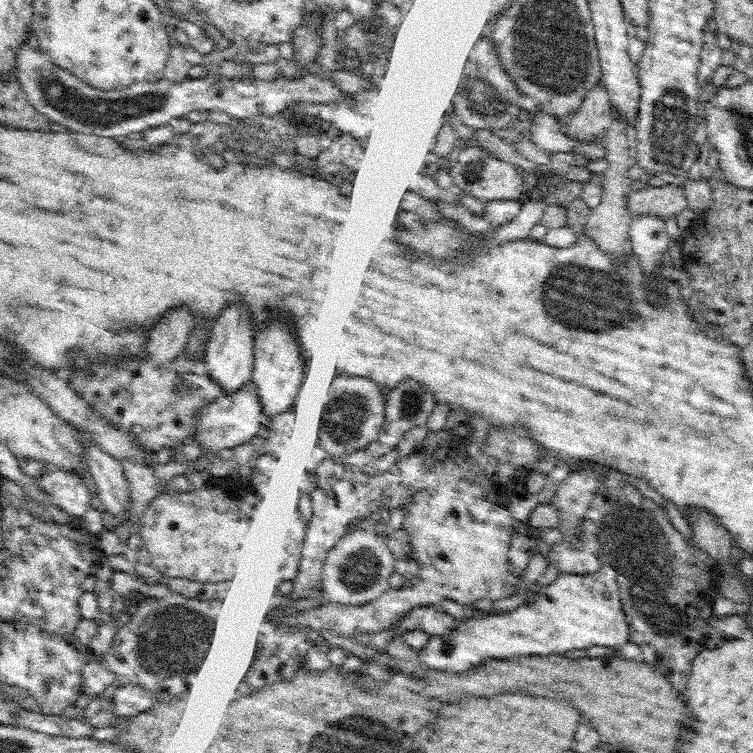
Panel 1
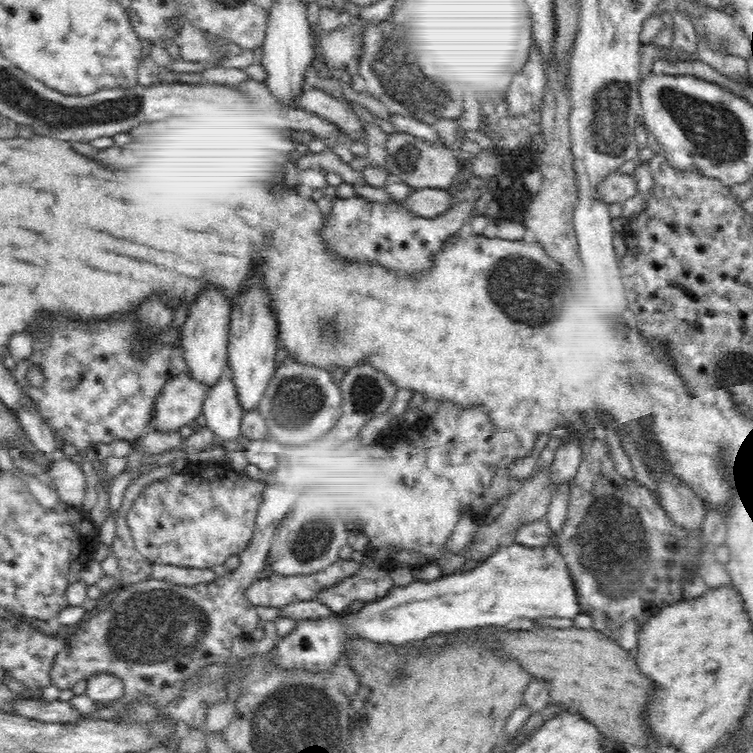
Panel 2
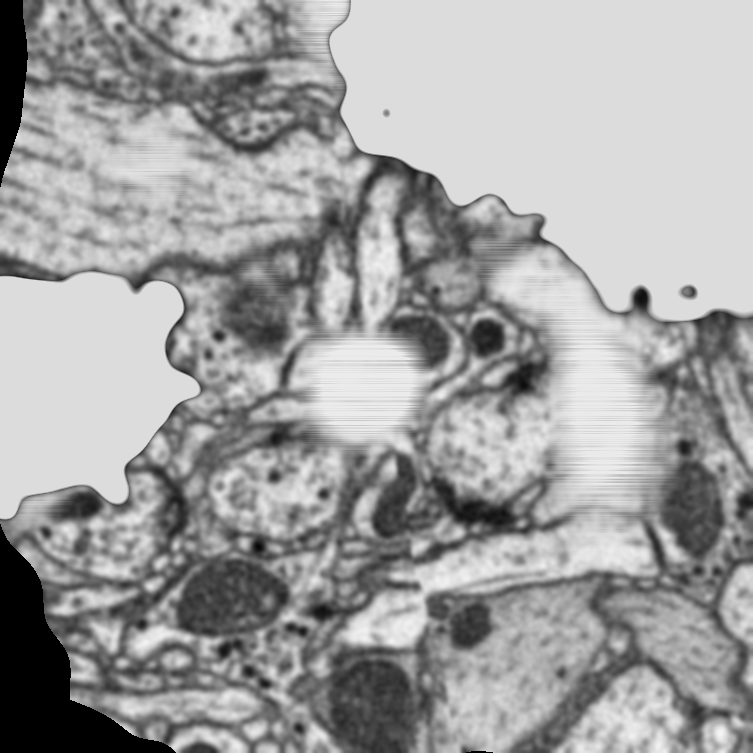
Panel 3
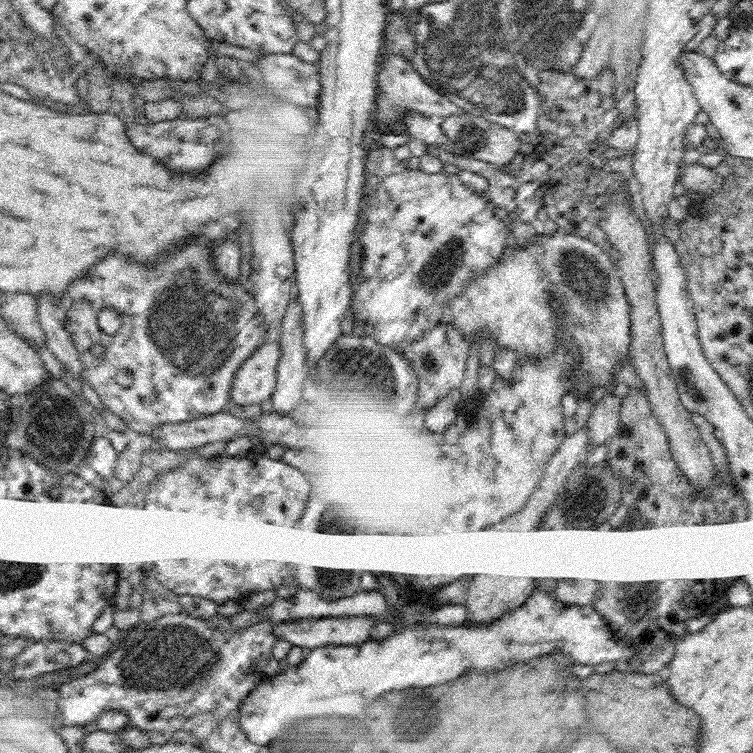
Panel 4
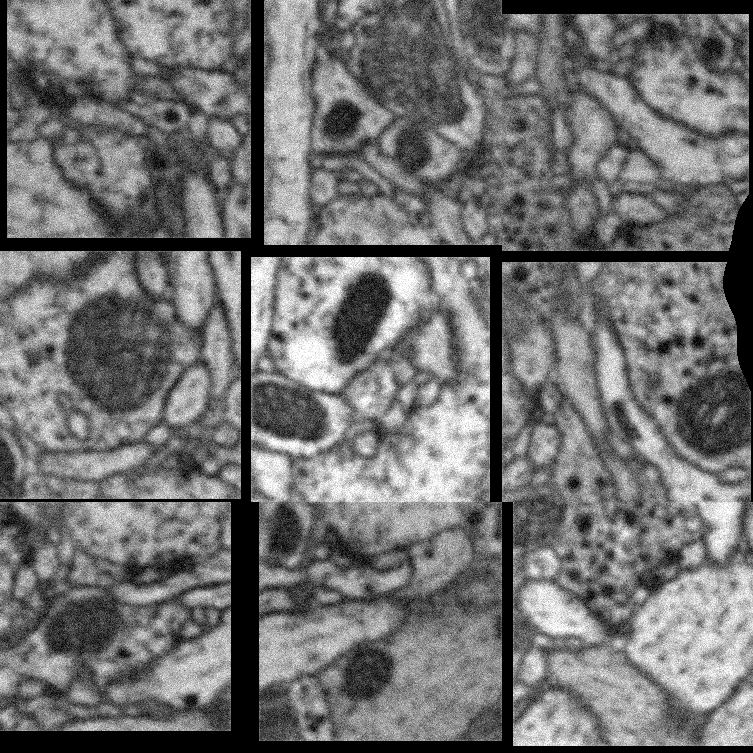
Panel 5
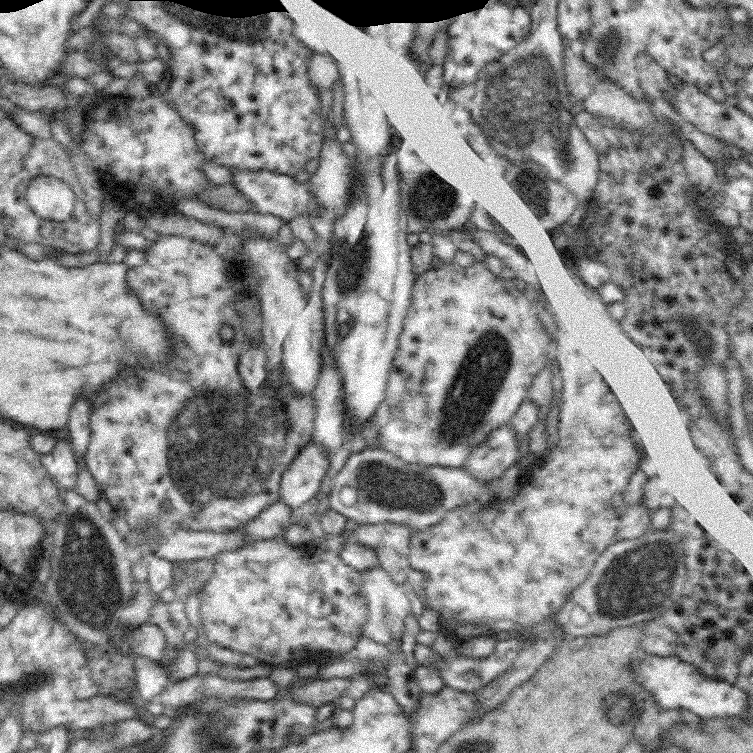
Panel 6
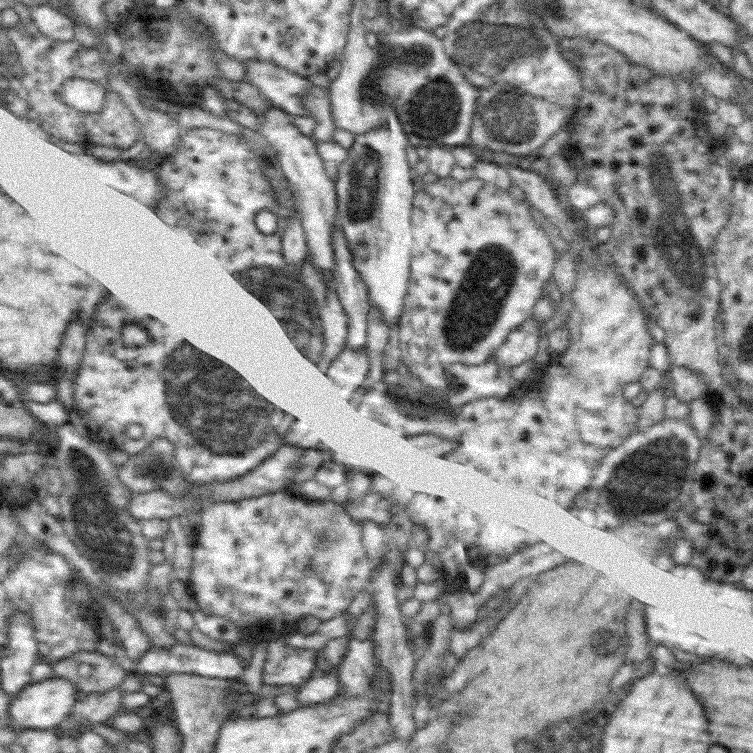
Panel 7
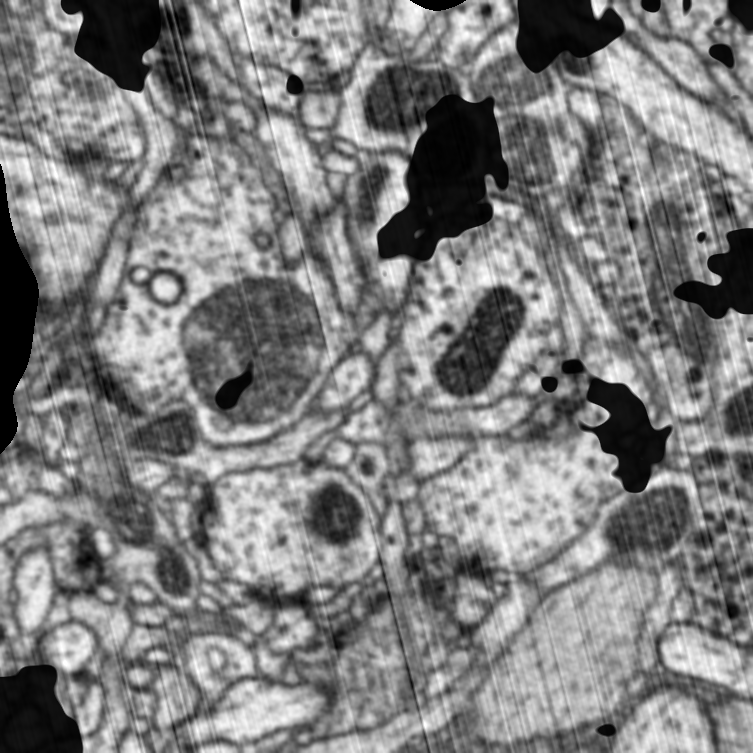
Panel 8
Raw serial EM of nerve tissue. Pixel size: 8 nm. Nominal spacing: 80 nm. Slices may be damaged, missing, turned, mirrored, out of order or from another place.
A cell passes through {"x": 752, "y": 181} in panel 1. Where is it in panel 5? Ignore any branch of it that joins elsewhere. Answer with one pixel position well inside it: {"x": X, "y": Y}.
{"x": 684, "y": 158}

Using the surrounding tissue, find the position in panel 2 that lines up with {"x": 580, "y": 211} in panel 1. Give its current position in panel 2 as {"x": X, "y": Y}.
{"x": 520, "y": 201}

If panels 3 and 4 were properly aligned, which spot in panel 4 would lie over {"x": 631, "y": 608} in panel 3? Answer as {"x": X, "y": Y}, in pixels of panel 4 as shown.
{"x": 575, "y": 691}

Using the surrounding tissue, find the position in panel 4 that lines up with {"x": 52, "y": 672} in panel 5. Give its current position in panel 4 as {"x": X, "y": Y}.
{"x": 130, "y": 704}

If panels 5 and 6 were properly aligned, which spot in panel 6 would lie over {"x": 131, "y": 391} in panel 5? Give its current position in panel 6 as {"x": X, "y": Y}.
{"x": 242, "y": 476}

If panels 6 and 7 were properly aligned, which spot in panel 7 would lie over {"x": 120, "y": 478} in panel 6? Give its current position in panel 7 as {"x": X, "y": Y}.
{"x": 118, "y": 420}

